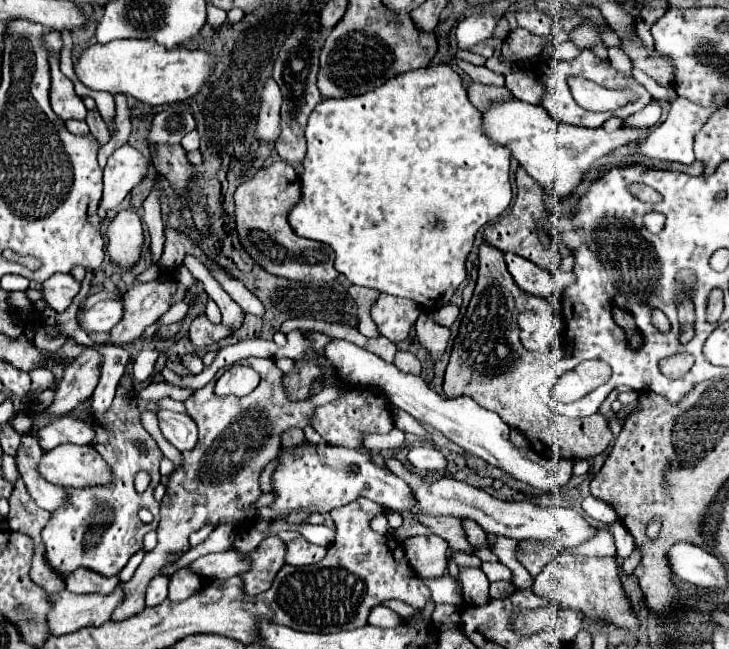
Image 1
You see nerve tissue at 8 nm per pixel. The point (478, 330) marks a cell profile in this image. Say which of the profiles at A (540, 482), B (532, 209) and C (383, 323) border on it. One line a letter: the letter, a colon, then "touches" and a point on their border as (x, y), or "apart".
A: touches (479, 405)
B: touches (494, 246)
C: apart

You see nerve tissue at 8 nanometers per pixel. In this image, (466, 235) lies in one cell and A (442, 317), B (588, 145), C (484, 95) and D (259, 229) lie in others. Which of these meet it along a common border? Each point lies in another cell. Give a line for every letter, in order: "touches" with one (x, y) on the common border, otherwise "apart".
A: touches (441, 306)
B: touches (494, 139)
C: touches (471, 102)
D: touches (308, 237)

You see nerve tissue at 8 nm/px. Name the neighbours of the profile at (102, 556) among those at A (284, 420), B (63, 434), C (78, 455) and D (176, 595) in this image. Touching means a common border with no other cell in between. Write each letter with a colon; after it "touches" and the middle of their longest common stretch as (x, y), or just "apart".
A: touches (159, 516)
B: touches (93, 429)
C: touches (109, 467)
D: apart

